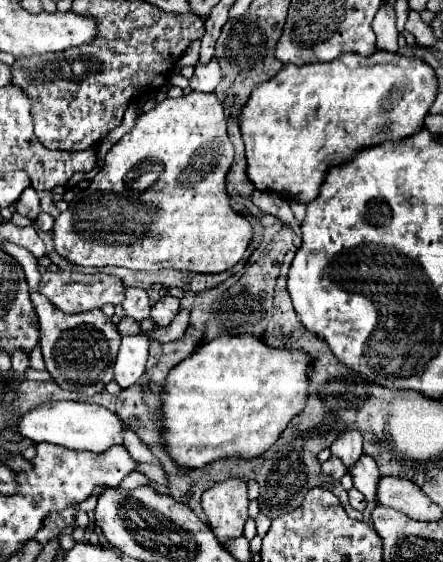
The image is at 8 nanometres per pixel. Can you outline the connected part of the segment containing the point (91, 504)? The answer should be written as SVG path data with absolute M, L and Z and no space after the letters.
M105 484L97 485L93 490L92 495L88 499L86 499L86 501L79 504L80 510L86 511L86 512L94 510L97 504L97 498L99 494L106 487L108 486Z

